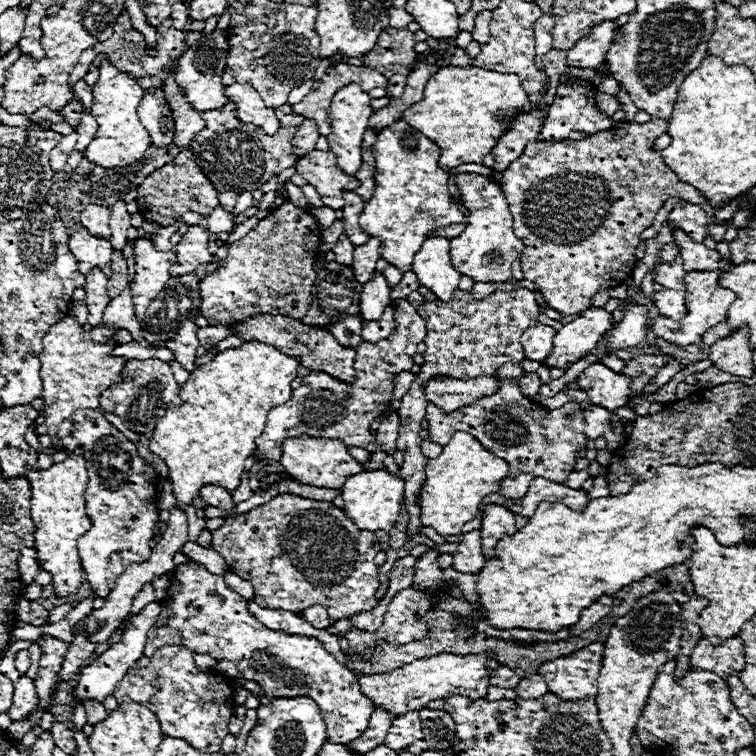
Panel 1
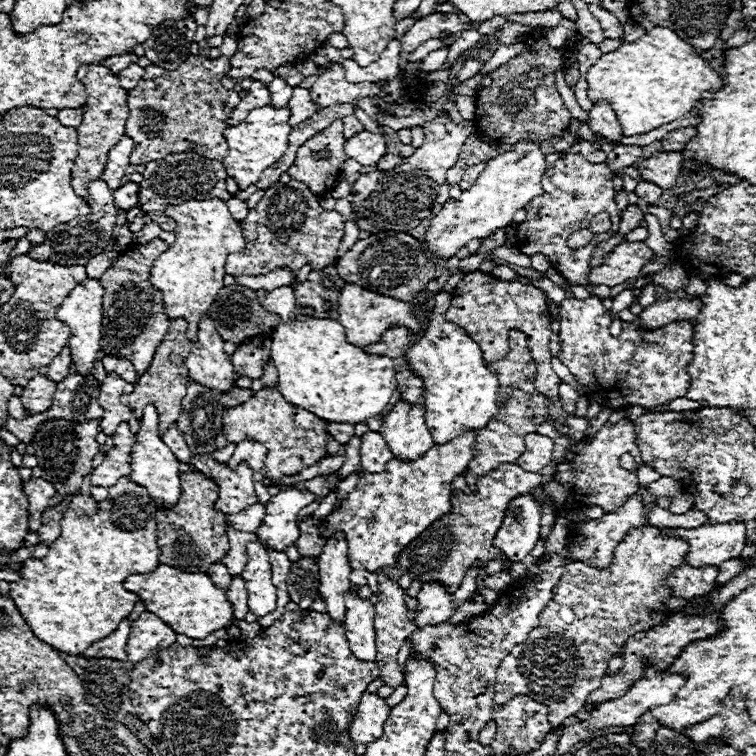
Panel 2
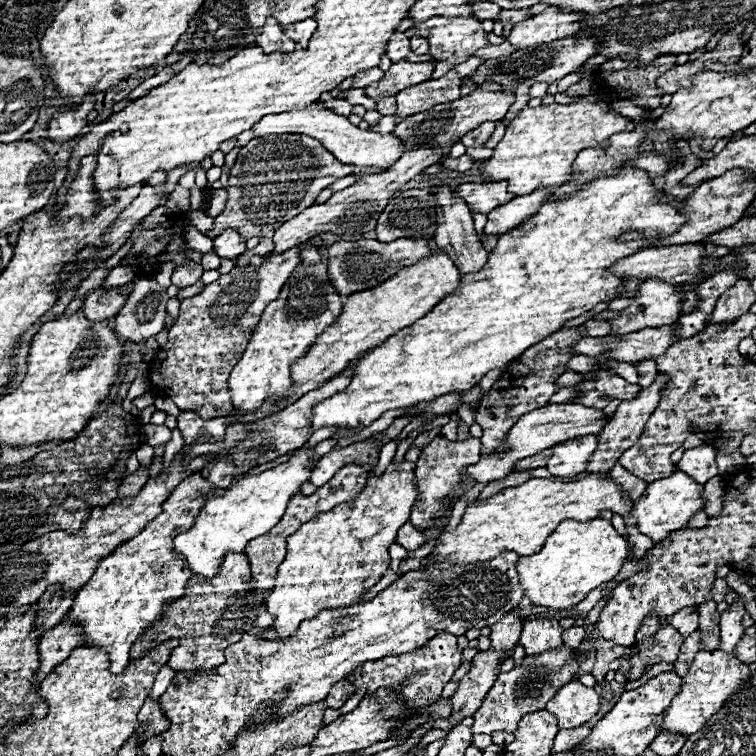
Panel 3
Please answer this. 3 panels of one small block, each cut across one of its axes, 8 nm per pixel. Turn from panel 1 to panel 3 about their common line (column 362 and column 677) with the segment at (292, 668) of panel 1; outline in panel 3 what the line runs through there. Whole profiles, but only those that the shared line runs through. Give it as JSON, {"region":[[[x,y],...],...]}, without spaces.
{"region":[[[716,650],[716,652],[698,652],[696,660],[692,662],[688,674],[682,678],[682,688],[674,696],[670,708],[664,712],[662,730],[678,732],[684,736],[690,736],[706,726],[706,722],[730,700],[738,690],[744,688],[744,682],[752,676],[752,670],[738,662],[728,652]]]}

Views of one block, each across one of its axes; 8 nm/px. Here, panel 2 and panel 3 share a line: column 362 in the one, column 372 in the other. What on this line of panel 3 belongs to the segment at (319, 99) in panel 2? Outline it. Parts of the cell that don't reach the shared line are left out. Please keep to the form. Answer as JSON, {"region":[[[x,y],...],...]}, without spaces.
{"region":[[[400,60],[400,62],[392,64],[392,68],[384,74],[382,80],[366,86],[364,92],[366,92],[366,96],[370,96],[374,100],[378,100],[382,96],[396,96],[398,92],[402,92],[414,84],[430,80],[432,72],[434,72],[434,62]]]}

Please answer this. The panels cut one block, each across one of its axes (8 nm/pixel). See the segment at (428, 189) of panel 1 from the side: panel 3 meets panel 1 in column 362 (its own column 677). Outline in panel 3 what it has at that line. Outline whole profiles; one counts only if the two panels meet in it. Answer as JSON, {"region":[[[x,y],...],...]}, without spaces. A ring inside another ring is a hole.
{"region":[[[628,162],[622,164],[614,176],[598,176],[582,184],[578,192],[566,200],[550,198],[518,228],[498,236],[498,244],[488,254],[488,262],[482,270],[464,274],[458,288],[444,296],[424,318],[402,328],[384,344],[370,350],[368,356],[356,364],[350,386],[312,410],[314,430],[324,426],[370,426],[386,410],[408,408],[448,392],[470,390],[488,370],[504,368],[526,348],[558,332],[568,320],[582,316],[600,302],[612,302],[620,292],[626,290],[626,282],[618,274],[610,272],[610,266],[632,252],[650,248],[654,240],[674,234],[686,222],[686,216],[680,216],[672,204],[664,204],[662,196],[666,194],[654,188],[654,180],[648,176],[648,172],[634,168],[634,164]],[[626,232],[640,232],[642,236],[624,242],[620,236]]]}

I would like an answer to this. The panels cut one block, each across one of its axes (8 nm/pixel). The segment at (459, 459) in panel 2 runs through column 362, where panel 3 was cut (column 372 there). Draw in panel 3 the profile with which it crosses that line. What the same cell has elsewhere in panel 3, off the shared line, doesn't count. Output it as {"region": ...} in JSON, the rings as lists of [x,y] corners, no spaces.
{"region":[[[406,460],[400,464],[390,462],[390,466],[380,476],[376,476],[374,472],[368,476],[364,490],[354,498],[354,502],[338,504],[338,508],[322,512],[322,516],[314,516],[310,522],[302,524],[292,536],[288,536],[288,554],[278,568],[272,594],[266,598],[266,610],[276,618],[272,626],[276,628],[282,640],[290,638],[298,630],[300,622],[314,618],[322,608],[352,606],[358,602],[360,594],[366,588],[372,588],[376,584],[374,578],[380,578],[388,568],[390,562],[388,548],[396,542],[396,530],[408,522],[414,502],[416,502],[414,464]]]}

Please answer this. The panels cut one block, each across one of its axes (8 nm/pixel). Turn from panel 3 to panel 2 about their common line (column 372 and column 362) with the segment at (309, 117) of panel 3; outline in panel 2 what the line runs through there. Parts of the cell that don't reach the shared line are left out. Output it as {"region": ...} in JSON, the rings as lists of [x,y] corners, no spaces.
{"region":[[[368,130],[346,140],[348,158],[356,160],[362,166],[376,166],[380,162],[380,158],[386,156],[386,150],[388,150],[386,140]]]}

